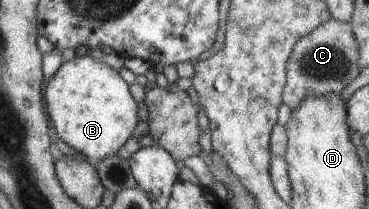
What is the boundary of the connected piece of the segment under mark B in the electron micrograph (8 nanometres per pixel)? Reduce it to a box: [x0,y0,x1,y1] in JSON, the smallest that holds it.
[43,54,140,161]

